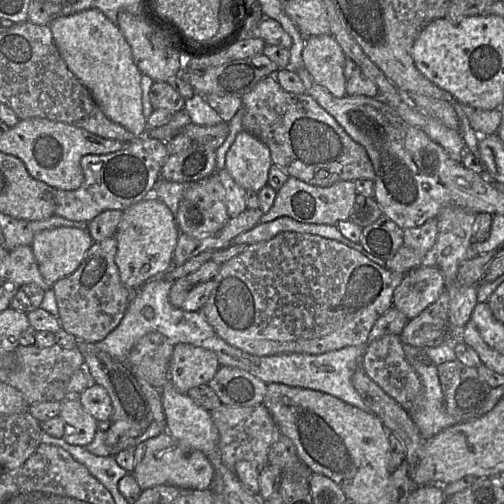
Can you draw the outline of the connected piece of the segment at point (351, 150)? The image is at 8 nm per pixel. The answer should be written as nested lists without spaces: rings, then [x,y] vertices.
[[[267,76],[244,94],[241,100],[243,131],[266,144],[272,162],[289,176],[320,187],[330,187],[338,181],[373,181],[375,172],[364,147],[355,142],[309,94],[287,92],[275,76]]]

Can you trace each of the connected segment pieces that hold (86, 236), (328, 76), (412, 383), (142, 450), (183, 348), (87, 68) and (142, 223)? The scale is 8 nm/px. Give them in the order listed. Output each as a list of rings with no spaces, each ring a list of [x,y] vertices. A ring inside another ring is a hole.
[[[58,227],[37,233],[31,247],[42,277],[51,286],[77,270],[93,243],[88,230]]]
[[[331,34],[305,38],[302,51],[304,68],[317,84],[333,96],[345,97],[347,80],[343,71],[347,57],[335,38]]]
[[[388,334],[371,343],[366,343],[366,349],[362,357],[362,369],[388,396],[407,411],[413,400],[422,391],[422,383],[417,372],[405,357],[399,335]]]
[[[167,431],[138,444],[133,454],[135,467],[131,474],[141,491],[159,485],[209,490],[213,484],[214,467],[205,454],[177,441]]]
[[[179,343],[174,346],[169,364],[170,382],[180,393],[208,382],[220,365],[216,354],[202,347]]]
[[[92,8],[54,18],[49,24],[54,44],[68,69],[89,90],[107,118],[132,132],[144,136],[147,119],[142,107],[142,73],[133,61],[132,50],[118,25],[100,10]]]
[[[153,195],[129,206],[117,225],[115,263],[122,283],[131,292],[150,279],[163,275],[172,266],[174,250],[180,235],[176,218],[169,207]]]

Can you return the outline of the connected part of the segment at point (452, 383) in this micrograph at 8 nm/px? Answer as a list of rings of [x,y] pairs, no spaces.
[[[456,359],[438,365],[437,369],[446,412],[456,420],[456,423],[480,417],[480,410],[485,404],[491,388],[480,377],[477,368],[468,367]]]

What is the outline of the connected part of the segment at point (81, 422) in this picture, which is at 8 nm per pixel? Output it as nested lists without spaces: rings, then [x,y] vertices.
[[[77,397],[62,402],[60,418],[65,423],[63,439],[71,445],[87,446],[98,430],[98,421],[88,413]]]

